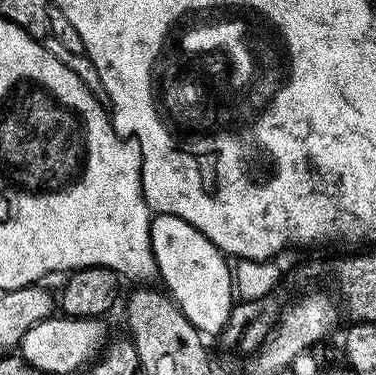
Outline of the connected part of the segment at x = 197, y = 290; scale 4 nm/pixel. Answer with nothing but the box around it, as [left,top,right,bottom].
[150,213,236,335]

